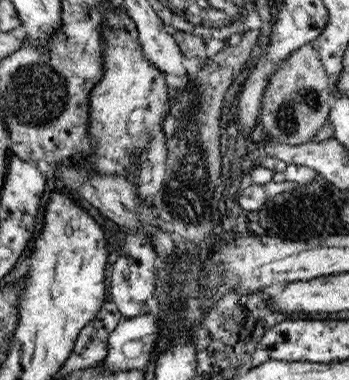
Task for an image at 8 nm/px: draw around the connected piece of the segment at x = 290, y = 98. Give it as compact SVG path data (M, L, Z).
M314 43L294 49L268 77L260 118L263 131L272 141L288 146L310 142L329 119L333 104L331 83Z

